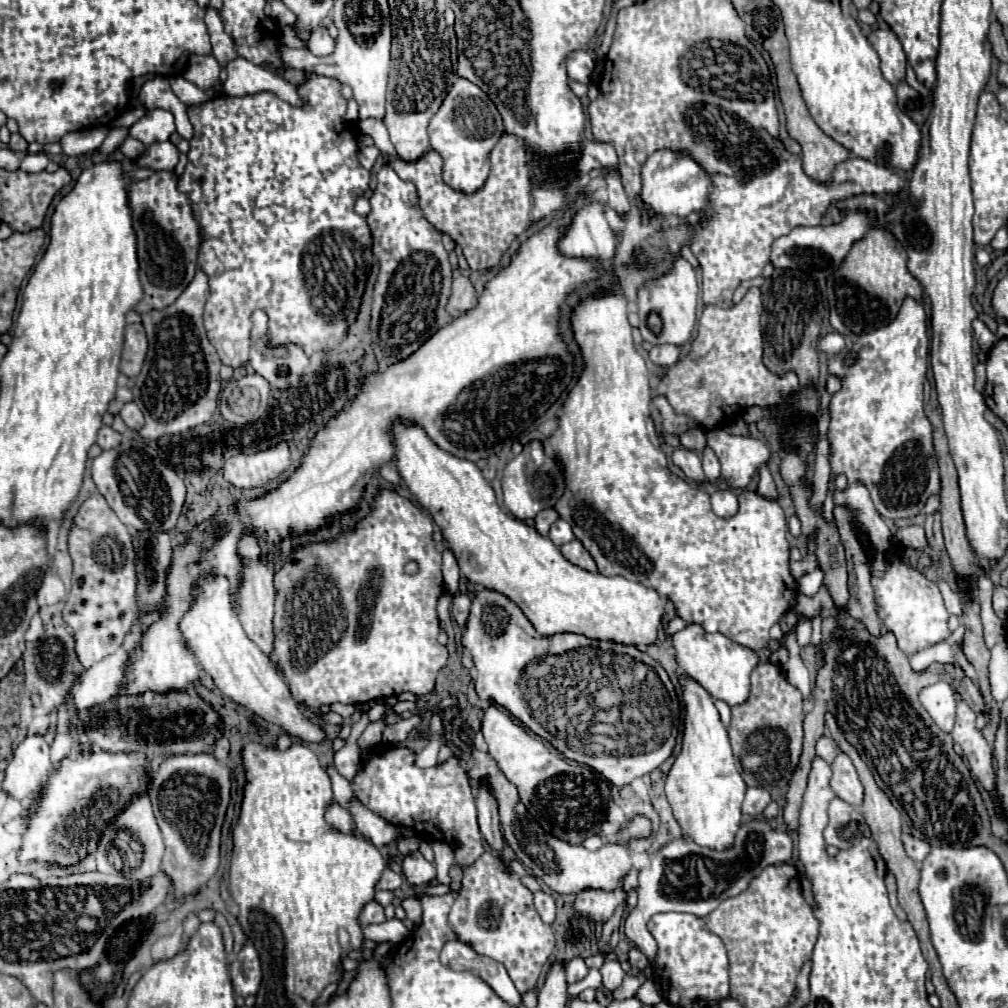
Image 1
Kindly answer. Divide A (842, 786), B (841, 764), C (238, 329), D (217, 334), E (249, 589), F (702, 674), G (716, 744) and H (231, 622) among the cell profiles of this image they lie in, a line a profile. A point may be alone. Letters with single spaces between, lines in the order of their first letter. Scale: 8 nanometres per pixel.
A B
C D
E
F
G
H

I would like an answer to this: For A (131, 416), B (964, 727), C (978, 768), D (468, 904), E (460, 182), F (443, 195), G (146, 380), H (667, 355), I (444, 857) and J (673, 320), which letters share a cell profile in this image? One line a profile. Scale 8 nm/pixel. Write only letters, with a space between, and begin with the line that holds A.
A
B C
D
E
F
G
H
I
J

